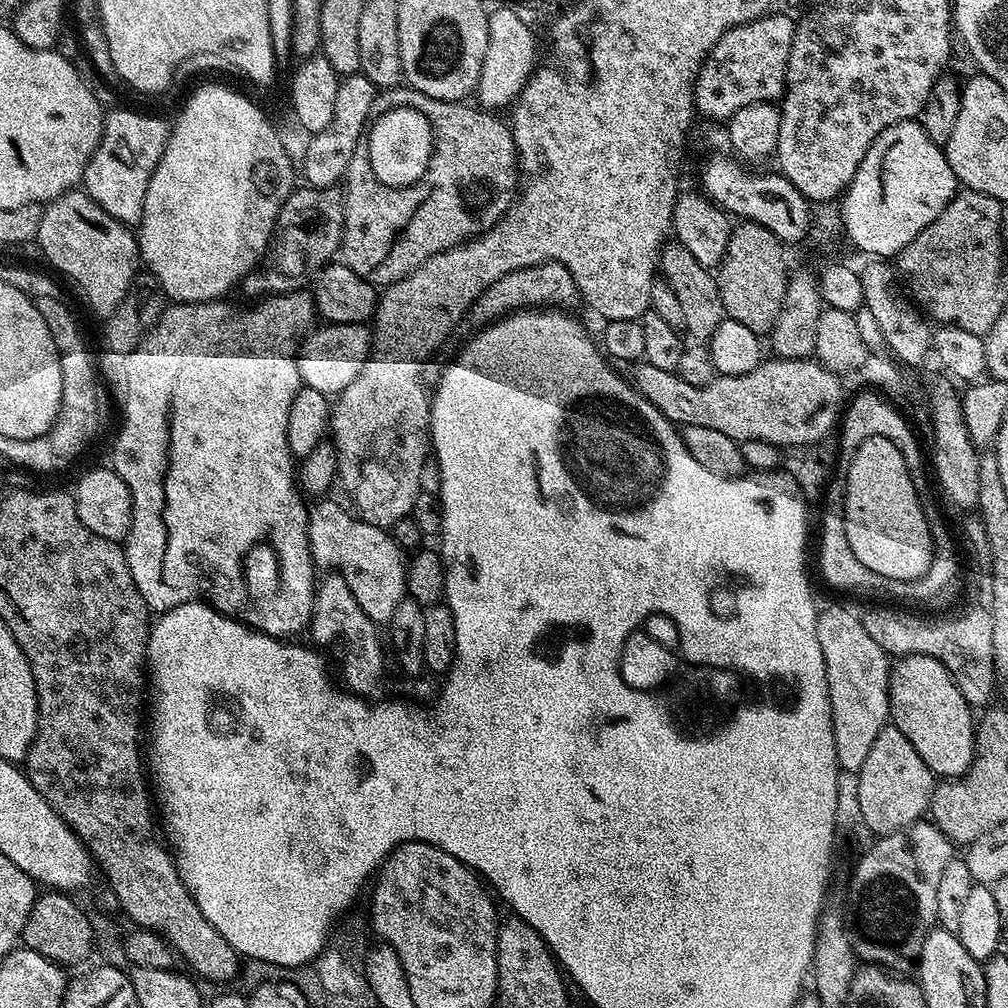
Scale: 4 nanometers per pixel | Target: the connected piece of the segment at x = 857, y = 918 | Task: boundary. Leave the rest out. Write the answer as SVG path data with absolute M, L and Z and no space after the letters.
M924 818L871 842L848 884L852 951L861 961L900 970L911 960L919 961L922 942L936 924L938 881L946 862L954 859L954 845L940 828Z

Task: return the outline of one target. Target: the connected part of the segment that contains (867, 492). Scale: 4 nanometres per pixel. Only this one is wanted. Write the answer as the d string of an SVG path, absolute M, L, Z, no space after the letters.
M885 436L866 438L866 442L862 442L862 446L858 446L858 450L852 453L842 511L846 542L850 542L850 550L854 550L854 555L858 557L858 562L862 562L862 566L874 570L874 574L882 574L882 578L895 580L917 580L922 578L922 574L926 574L926 570L930 570L932 561L930 526L924 517L912 475L906 466L906 458L902 458L898 446L894 446L890 438Z

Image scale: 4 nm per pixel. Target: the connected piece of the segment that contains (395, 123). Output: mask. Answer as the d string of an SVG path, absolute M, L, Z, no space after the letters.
M395 108L386 114L375 117L366 132L366 151L370 166L378 178L391 188L405 188L422 174L432 157L432 127L428 119L413 108Z

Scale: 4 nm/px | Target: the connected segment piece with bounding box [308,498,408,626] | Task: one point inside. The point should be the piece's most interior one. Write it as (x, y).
(366, 557)

